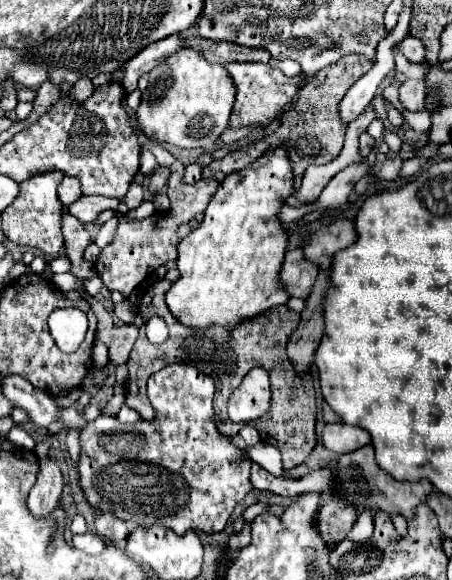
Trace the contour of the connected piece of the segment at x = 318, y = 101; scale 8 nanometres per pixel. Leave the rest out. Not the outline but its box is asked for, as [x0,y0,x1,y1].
[202,55,374,191]

